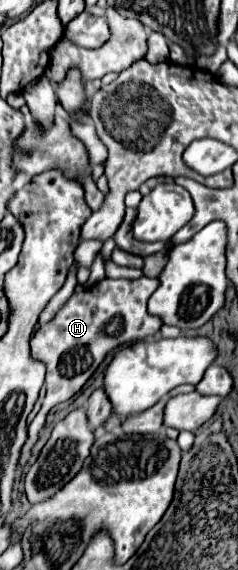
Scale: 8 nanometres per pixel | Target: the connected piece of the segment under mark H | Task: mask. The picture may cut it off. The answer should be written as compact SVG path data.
M142 276L138 280L108 280L108 278L104 278L90 290L76 290L72 294L72 298L58 310L58 314L50 322L40 324L36 328L34 336L30 338L30 352L32 352L34 360L44 362L44 366L46 366L46 378L44 378L46 398L42 402L40 412L48 414L48 410L52 406L72 398L84 386L84 382L94 374L94 370L106 358L108 352L112 352L120 346L126 346L130 342L154 336L160 330L162 320L158 320L158 316L152 316L146 312L146 302L156 288L158 288L158 278L146 278L146 276Z

